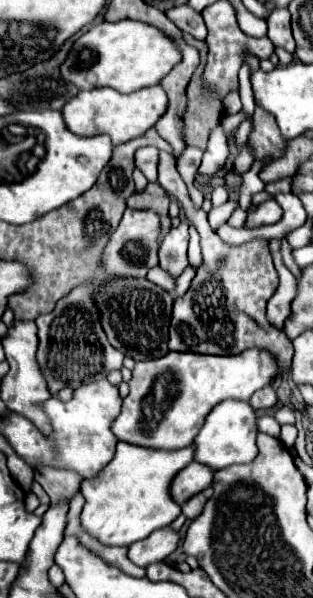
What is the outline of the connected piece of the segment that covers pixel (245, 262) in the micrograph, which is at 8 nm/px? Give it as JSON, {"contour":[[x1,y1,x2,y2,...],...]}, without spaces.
{"contour":[[160,152,158,184,180,202,186,220,198,230,202,244,202,264,196,270,192,286,184,296,174,300,168,348,178,352,226,356,240,354,252,346,260,346,272,350,280,364,290,364,294,356,292,340,284,334,284,330,272,326,266,320,266,302,278,288,278,272,272,264,268,242,264,238,254,238,238,246,224,244,220,236,210,228,206,212,196,208,190,200,186,184,176,170,176,162,166,152]]}

